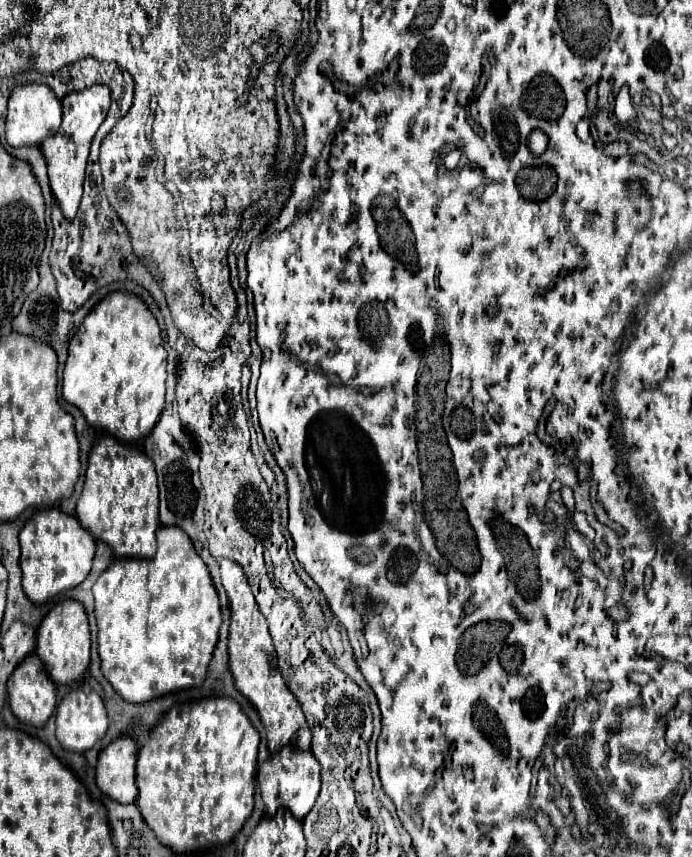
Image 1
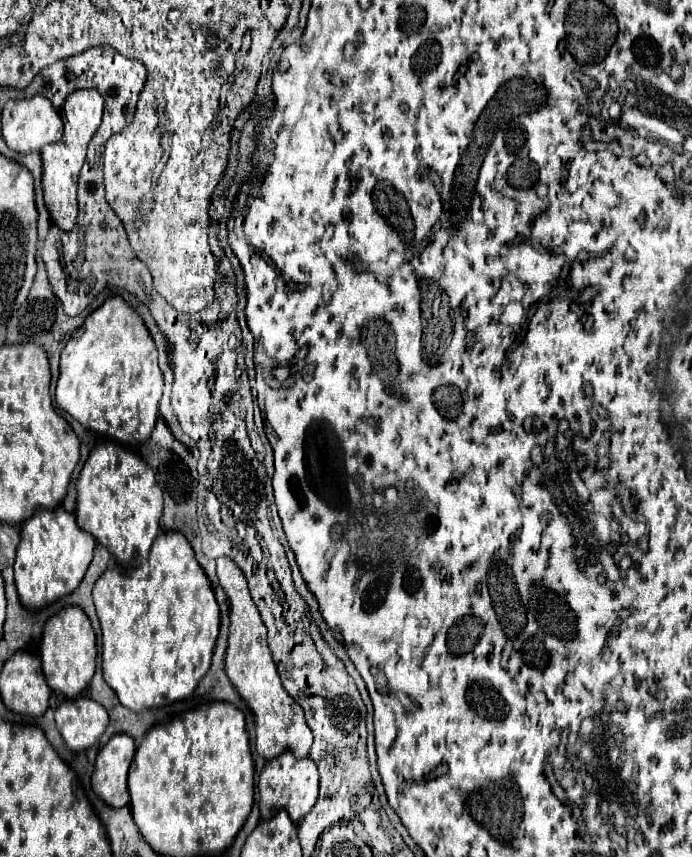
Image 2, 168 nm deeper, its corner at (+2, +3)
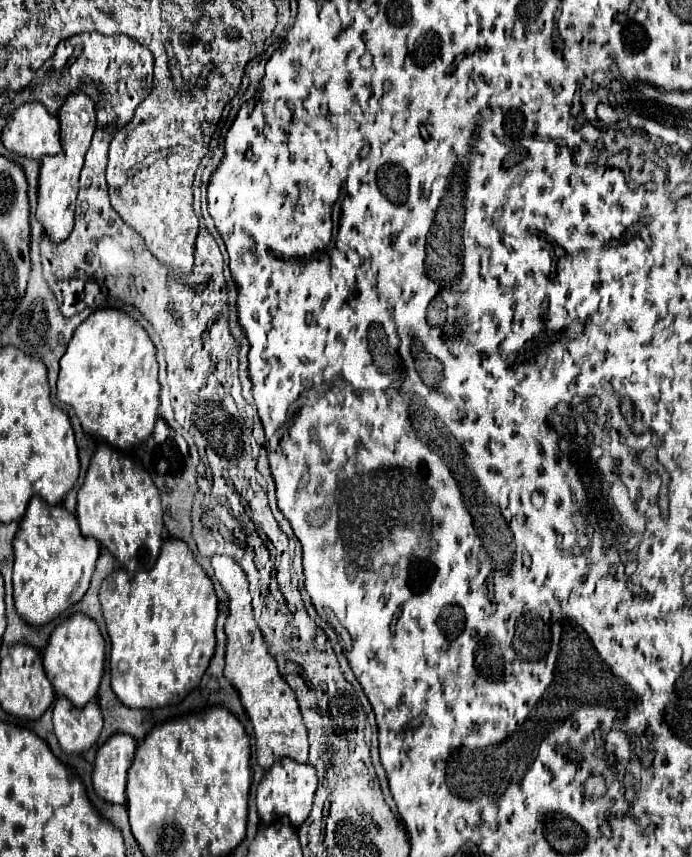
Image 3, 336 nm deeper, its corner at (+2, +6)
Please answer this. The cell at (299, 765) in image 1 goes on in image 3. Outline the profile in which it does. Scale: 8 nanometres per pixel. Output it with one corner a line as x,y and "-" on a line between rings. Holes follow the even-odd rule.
279,758
261,778
257,786
257,810
263,824
277,820
279,816
287,816
295,828
299,828
309,816
313,794
317,788
317,770
307,762
295,762
291,758

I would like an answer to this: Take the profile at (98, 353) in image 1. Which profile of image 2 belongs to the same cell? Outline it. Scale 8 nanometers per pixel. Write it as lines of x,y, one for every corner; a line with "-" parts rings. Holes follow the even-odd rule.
109,297
95,309
61,351
61,375
57,381
57,407
75,417
83,427
131,445
147,441
157,421
163,393
163,373
157,365
157,349
143,319
121,299

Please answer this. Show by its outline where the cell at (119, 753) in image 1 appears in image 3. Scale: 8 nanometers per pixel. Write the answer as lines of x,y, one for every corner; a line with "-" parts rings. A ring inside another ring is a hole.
115,734
97,750
93,766
93,788
103,800
125,804
125,780
135,756
135,748
137,742
133,736

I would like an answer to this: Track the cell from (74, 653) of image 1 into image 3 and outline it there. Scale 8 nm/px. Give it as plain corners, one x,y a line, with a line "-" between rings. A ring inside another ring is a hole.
73,614
59,624
43,652
43,666
57,694
69,698
75,706
83,706
97,696
105,662
105,642
97,624
85,614

